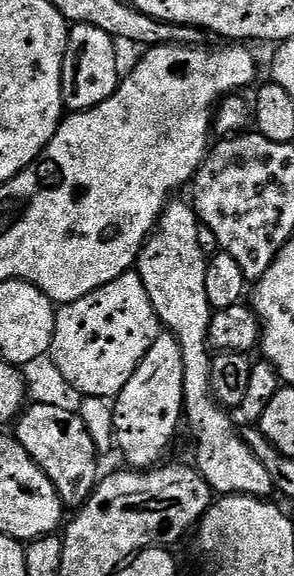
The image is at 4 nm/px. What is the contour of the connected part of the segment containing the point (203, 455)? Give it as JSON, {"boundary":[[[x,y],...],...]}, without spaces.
{"boundary":[[[189,201],[167,202],[158,217],[158,225],[154,227],[142,250],[138,253],[136,272],[140,280],[144,280],[144,288],[148,292],[148,300],[152,300],[152,308],[156,312],[159,323],[169,333],[176,336],[184,356],[184,418],[190,422],[190,430],[198,441],[198,462],[196,469],[206,477],[211,489],[219,495],[250,494],[254,498],[269,499],[275,493],[272,476],[268,476],[268,468],[256,460],[256,456],[246,446],[239,427],[234,427],[234,422],[229,418],[227,411],[218,401],[212,388],[212,347],[210,345],[210,320],[212,309],[209,304],[208,294],[205,291],[205,276],[208,257],[200,250],[198,214]]]}

